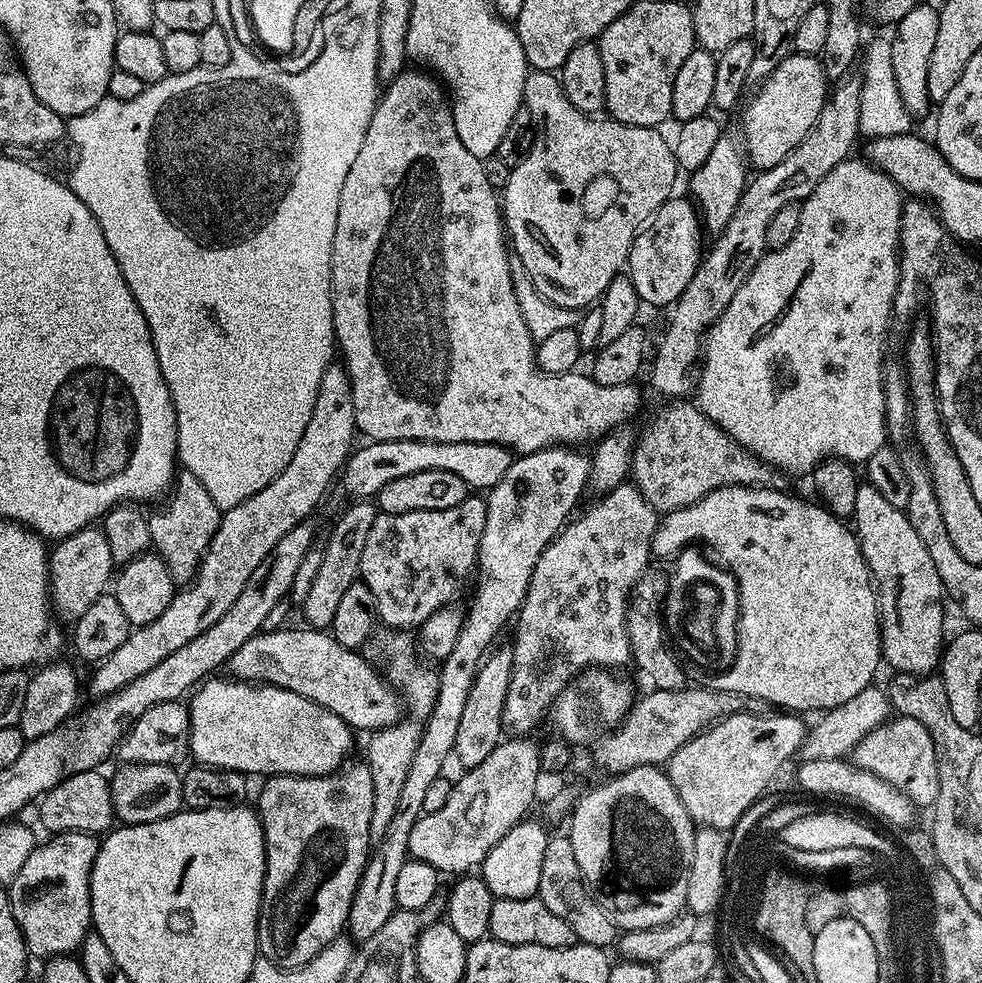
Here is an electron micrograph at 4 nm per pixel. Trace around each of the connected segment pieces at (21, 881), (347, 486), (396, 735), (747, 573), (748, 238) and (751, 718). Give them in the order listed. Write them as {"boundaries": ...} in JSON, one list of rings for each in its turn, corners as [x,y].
{"boundaries":[[[[57,832],[48,841],[37,843],[33,852],[17,876],[7,885],[8,901],[14,918],[20,927],[29,957],[67,956],[75,953],[90,934],[92,928],[92,903],[90,902],[90,878],[92,864],[100,849],[100,840],[90,832]]],[[[374,440],[364,442],[364,445],[357,447],[344,462],[344,467],[338,477],[338,488],[345,492],[352,502],[364,502],[369,498],[376,497],[386,486],[386,482],[394,482],[394,478],[406,478],[406,474],[422,474],[422,470],[450,470],[450,474],[458,474],[462,482],[468,484],[472,490],[487,490],[495,486],[510,470],[514,456],[509,449],[503,448],[500,444],[479,444],[478,442],[434,442],[433,440]]],[[[392,652],[388,656],[388,673],[386,679],[397,689],[403,707],[416,720],[402,718],[394,726],[378,728],[371,733],[368,744],[366,763],[370,770],[370,778],[374,786],[374,810],[370,814],[369,845],[382,842],[382,834],[386,834],[386,826],[390,826],[390,818],[394,818],[394,809],[398,806],[398,798],[402,791],[402,782],[406,782],[406,770],[410,770],[410,762],[414,758],[414,750],[418,750],[420,735],[424,729],[423,721],[432,713],[432,707],[438,694],[439,675],[435,671],[424,672],[424,668],[408,652]]],[[[735,484],[714,490],[706,494],[698,502],[694,502],[685,508],[679,508],[673,512],[663,513],[659,517],[656,529],[652,535],[652,556],[672,556],[685,551],[697,540],[709,548],[707,551],[714,557],[715,563],[728,571],[736,580],[736,589],[740,599],[740,617],[736,620],[736,656],[732,659],[732,665],[725,672],[718,672],[707,677],[707,687],[719,692],[736,692],[740,696],[750,698],[762,698],[770,706],[780,710],[791,710],[796,714],[812,712],[815,708],[827,710],[842,706],[849,698],[854,698],[861,690],[866,690],[869,684],[877,679],[876,667],[881,667],[880,655],[880,611],[876,605],[876,590],[872,586],[872,575],[868,573],[868,563],[860,549],[860,543],[856,541],[856,533],[848,528],[843,519],[837,518],[819,503],[811,504],[808,500],[799,500],[796,496],[787,496],[779,492],[776,486],[749,486]]],[[[849,74],[831,89],[824,101],[822,114],[818,114],[818,122],[802,138],[800,145],[778,166],[757,171],[744,185],[734,214],[730,214],[730,222],[715,237],[712,249],[703,253],[700,265],[696,267],[694,278],[690,278],[690,286],[682,290],[682,294],[671,305],[672,317],[664,328],[664,337],[656,348],[656,357],[651,357],[652,388],[664,398],[684,398],[693,391],[694,369],[702,356],[702,345],[706,333],[712,323],[730,306],[730,298],[746,282],[746,278],[758,266],[768,248],[766,242],[766,226],[770,226],[770,218],[782,210],[787,204],[800,204],[834,170],[834,166],[853,155],[852,147],[860,136],[858,126],[858,106],[860,105],[859,75]]],[[[736,712],[722,720],[709,724],[702,732],[696,733],[669,758],[666,771],[686,814],[693,825],[702,828],[729,830],[744,816],[744,811],[763,794],[768,783],[776,776],[776,771],[791,756],[799,753],[806,724],[796,714],[757,714],[755,712]]]]}

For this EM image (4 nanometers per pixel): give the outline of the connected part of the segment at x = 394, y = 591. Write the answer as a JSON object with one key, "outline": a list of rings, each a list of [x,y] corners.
{"outline":[[[469,494],[462,502],[458,502],[458,506],[449,506],[447,510],[414,510],[406,514],[390,514],[386,512],[377,515],[374,526],[370,526],[370,534],[366,537],[366,547],[362,550],[359,579],[370,588],[370,592],[376,603],[376,614],[381,625],[389,624],[392,628],[413,627],[415,629],[417,626],[424,625],[426,620],[438,609],[449,607],[455,601],[452,599],[463,590],[464,583],[467,580],[469,583],[470,577],[477,567],[476,555],[478,554],[478,546],[482,538],[482,530],[486,526],[486,506],[484,502],[485,497],[483,495]]]}

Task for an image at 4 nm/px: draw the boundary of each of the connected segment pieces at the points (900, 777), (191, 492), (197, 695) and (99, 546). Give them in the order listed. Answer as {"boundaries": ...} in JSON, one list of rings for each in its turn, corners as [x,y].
{"boundaries":[[[[901,715],[885,720],[882,726],[870,730],[870,734],[866,734],[866,738],[862,738],[858,746],[854,746],[850,753],[850,760],[856,767],[864,768],[870,774],[882,778],[882,782],[890,782],[890,786],[902,790],[902,794],[909,796],[913,804],[917,806],[935,805],[938,798],[938,758],[934,754],[934,742],[926,726],[922,726],[922,722],[914,722],[914,718]]],[[[186,470],[177,471],[167,500],[168,504],[161,503],[161,508],[148,516],[150,538],[152,548],[163,556],[173,581],[184,586],[196,575],[200,558],[220,525],[222,509],[213,502],[210,494],[206,494],[206,486],[202,486],[202,482],[198,482],[198,478]]],[[[209,678],[199,685],[191,693],[190,701],[187,705],[188,721],[190,722],[190,730],[188,731],[188,746],[190,756],[193,756],[197,765],[203,766],[209,770],[223,770],[226,772],[242,772],[249,777],[255,778],[260,776],[271,778],[273,776],[328,776],[333,770],[345,767],[348,755],[352,752],[352,736],[354,730],[346,722],[342,722],[342,718],[338,714],[334,714],[330,710],[326,710],[322,706],[318,706],[318,702],[310,702],[306,698],[302,698],[302,694],[294,694],[285,688],[276,688],[272,684],[253,684],[235,678],[227,678],[228,680],[216,680],[220,678]]],[[[89,526],[73,536],[65,536],[51,549],[48,558],[50,604],[62,619],[74,622],[86,609],[109,591],[114,580],[114,565],[110,558],[110,542],[106,542],[99,527]]]]}

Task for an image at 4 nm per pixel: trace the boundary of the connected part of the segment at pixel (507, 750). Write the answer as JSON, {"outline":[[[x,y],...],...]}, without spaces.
{"outline":[[[508,738],[499,743],[484,762],[467,769],[464,777],[453,783],[450,798],[442,805],[442,810],[424,812],[417,820],[414,830],[410,830],[408,855],[413,860],[421,860],[434,866],[441,874],[456,872],[468,874],[479,869],[486,854],[500,839],[529,815],[528,807],[532,804],[532,795],[536,792],[536,775],[541,775],[540,754],[537,745],[531,744],[528,738]]]}

